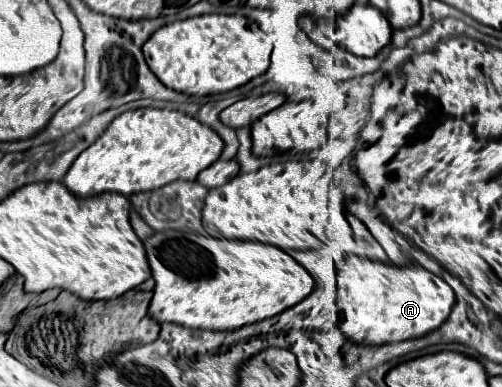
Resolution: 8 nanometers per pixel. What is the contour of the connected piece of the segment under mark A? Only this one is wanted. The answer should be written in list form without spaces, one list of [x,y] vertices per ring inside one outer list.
[[[357,255],[335,263],[341,333],[357,345],[387,345],[423,337],[445,323],[455,305],[453,289],[421,265],[385,265]]]

